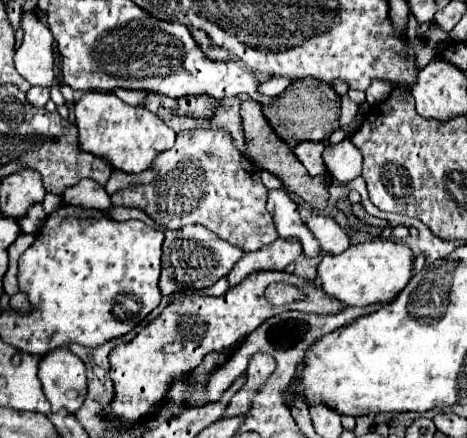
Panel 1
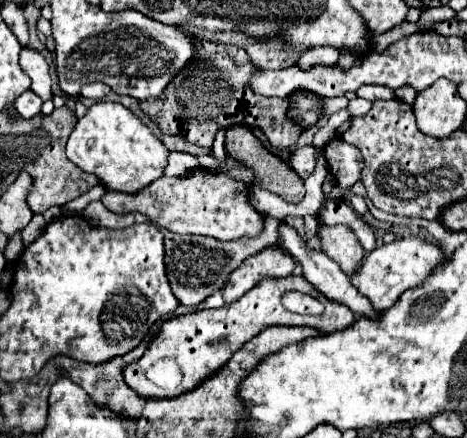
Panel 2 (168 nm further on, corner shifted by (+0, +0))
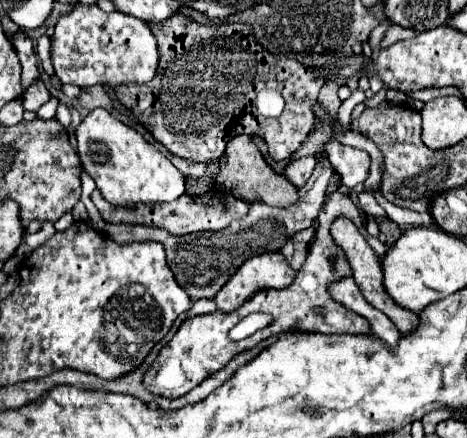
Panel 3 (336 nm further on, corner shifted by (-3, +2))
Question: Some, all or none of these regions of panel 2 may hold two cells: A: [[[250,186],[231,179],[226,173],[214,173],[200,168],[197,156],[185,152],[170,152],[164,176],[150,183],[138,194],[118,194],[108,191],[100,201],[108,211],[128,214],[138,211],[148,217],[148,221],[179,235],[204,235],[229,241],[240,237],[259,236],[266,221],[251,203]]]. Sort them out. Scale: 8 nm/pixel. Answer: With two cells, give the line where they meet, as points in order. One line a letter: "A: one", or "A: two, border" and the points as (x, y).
A: two, border (199, 168), (185, 176), (164, 176)

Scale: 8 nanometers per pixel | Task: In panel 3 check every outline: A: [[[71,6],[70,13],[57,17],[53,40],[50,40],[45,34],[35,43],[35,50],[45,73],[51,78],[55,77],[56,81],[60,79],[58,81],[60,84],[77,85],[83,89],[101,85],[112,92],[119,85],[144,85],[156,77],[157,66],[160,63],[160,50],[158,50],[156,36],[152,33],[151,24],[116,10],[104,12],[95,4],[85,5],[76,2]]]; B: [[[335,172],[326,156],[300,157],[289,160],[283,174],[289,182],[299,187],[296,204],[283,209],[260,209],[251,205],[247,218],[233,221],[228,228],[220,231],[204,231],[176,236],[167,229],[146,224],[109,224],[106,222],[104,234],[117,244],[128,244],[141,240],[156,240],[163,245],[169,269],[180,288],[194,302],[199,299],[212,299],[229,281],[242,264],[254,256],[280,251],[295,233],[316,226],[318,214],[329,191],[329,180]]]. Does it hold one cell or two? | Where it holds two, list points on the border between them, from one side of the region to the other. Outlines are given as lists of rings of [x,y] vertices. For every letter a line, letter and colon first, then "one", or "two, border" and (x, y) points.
A: two, border (52, 40), (50, 60), (55, 76)
B: two, border (318, 158), (308, 180), (299, 188)

